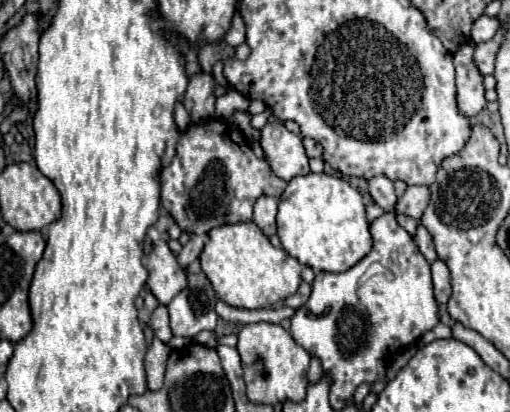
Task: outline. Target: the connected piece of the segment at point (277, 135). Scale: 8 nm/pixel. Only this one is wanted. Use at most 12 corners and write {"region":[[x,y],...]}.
{"region":[[282,122],[262,128],[260,146],[278,178],[310,172],[302,138]]}

